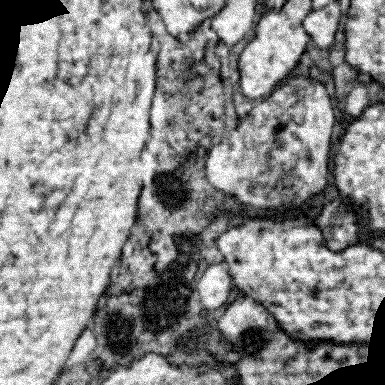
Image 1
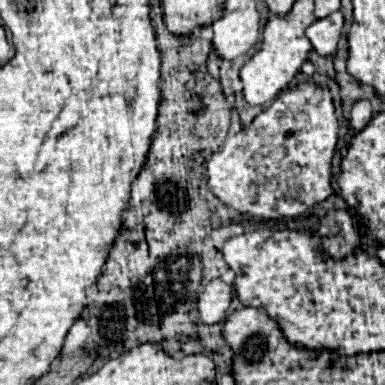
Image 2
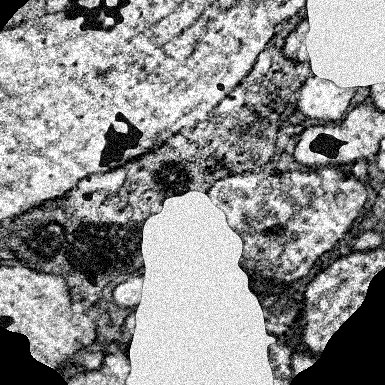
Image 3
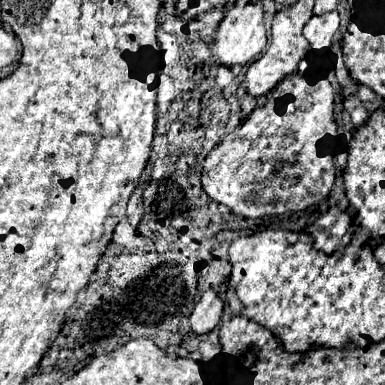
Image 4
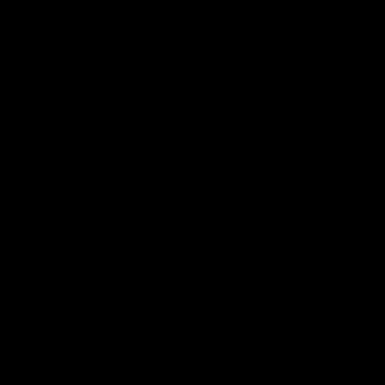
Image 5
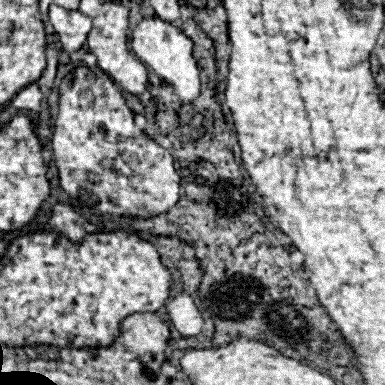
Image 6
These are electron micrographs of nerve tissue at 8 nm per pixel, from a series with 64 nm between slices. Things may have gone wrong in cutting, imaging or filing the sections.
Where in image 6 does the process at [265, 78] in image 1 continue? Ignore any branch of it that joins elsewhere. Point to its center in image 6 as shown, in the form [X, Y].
[107, 40]

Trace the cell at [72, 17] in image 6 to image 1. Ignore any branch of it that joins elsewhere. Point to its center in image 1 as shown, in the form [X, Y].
[322, 26]

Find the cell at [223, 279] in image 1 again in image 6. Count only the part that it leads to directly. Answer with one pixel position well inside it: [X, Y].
[187, 323]

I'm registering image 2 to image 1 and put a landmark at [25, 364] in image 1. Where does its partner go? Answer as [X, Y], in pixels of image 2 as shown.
[21, 355]

